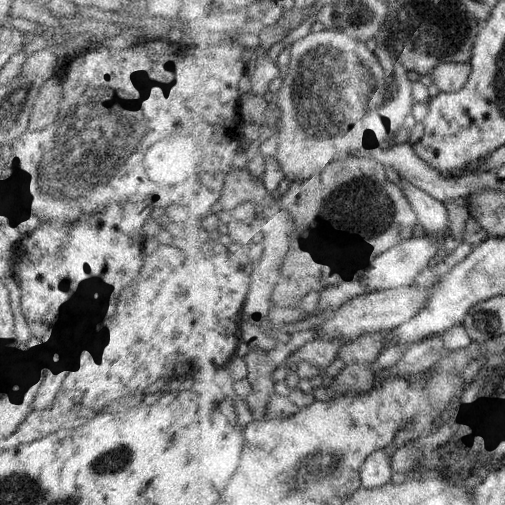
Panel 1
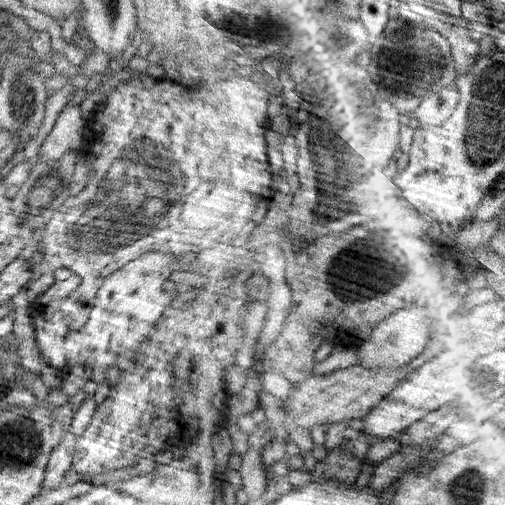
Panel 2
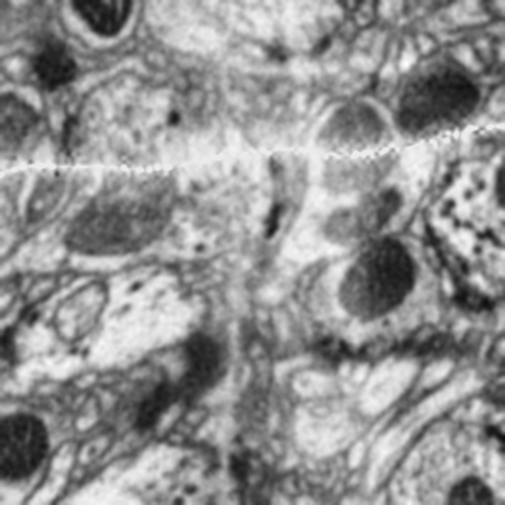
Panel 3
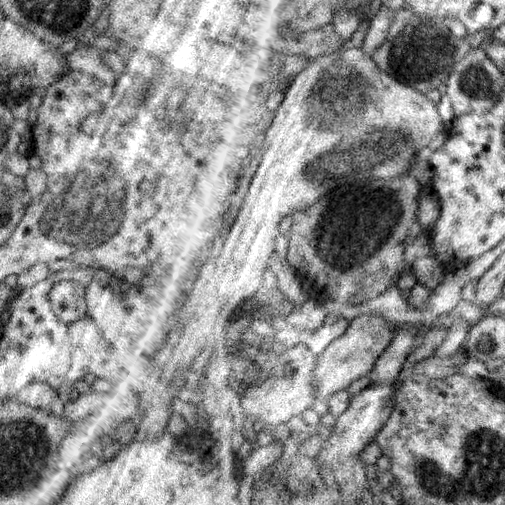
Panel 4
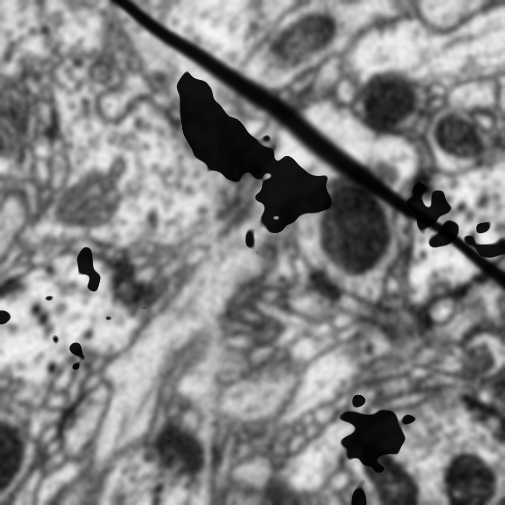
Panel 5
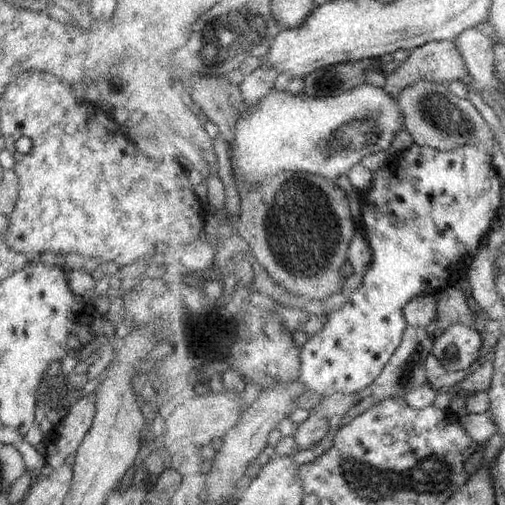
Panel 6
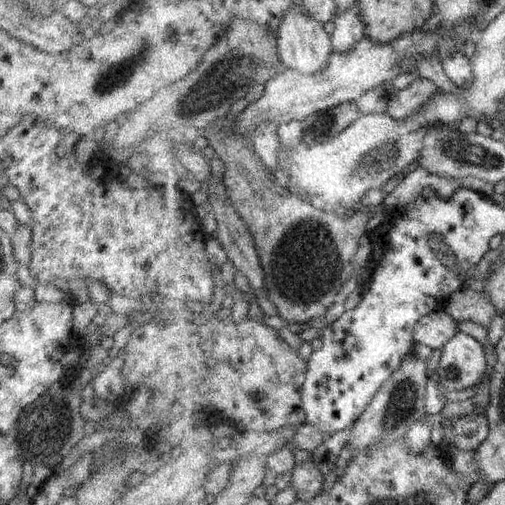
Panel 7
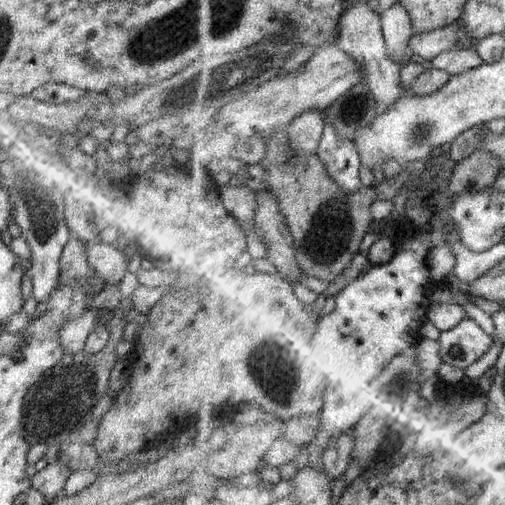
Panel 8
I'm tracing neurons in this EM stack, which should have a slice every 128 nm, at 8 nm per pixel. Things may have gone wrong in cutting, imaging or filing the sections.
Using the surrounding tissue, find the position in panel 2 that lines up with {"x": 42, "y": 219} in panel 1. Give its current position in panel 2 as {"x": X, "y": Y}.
{"x": 77, "y": 268}

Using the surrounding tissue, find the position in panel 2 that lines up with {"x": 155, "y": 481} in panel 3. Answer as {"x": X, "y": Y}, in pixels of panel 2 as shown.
{"x": 146, "y": 503}

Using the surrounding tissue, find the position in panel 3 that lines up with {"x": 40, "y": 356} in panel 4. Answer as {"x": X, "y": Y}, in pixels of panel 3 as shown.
{"x": 40, "y": 370}

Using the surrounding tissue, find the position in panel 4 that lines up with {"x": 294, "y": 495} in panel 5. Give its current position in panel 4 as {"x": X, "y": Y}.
{"x": 315, "y": 486}

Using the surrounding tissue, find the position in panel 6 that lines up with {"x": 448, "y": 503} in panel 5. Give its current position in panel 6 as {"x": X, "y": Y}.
{"x": 421, "y": 496}

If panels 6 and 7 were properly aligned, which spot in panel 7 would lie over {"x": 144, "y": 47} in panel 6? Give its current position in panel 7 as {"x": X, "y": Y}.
{"x": 154, "y": 79}

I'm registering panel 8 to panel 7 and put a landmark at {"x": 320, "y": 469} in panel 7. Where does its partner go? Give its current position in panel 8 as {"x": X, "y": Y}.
{"x": 337, "y": 454}

